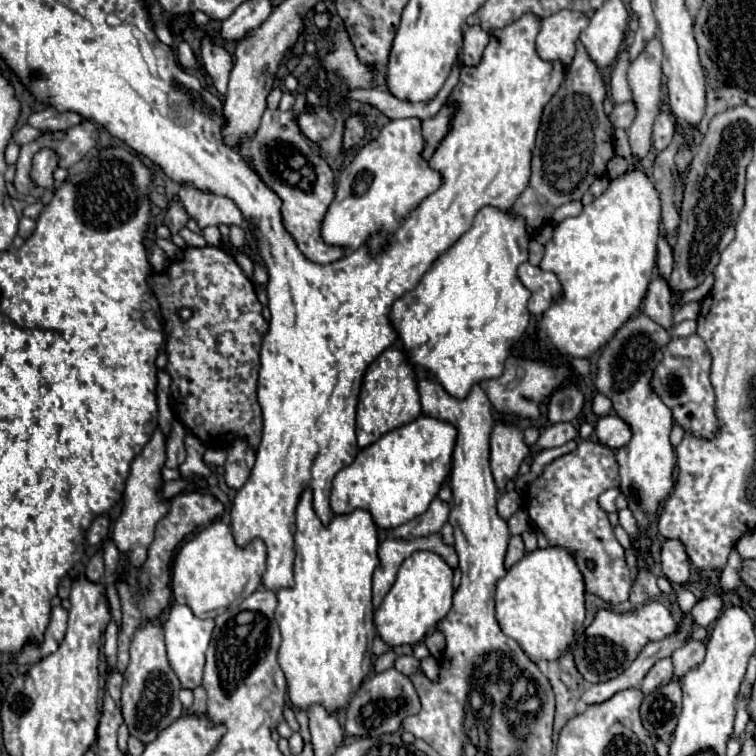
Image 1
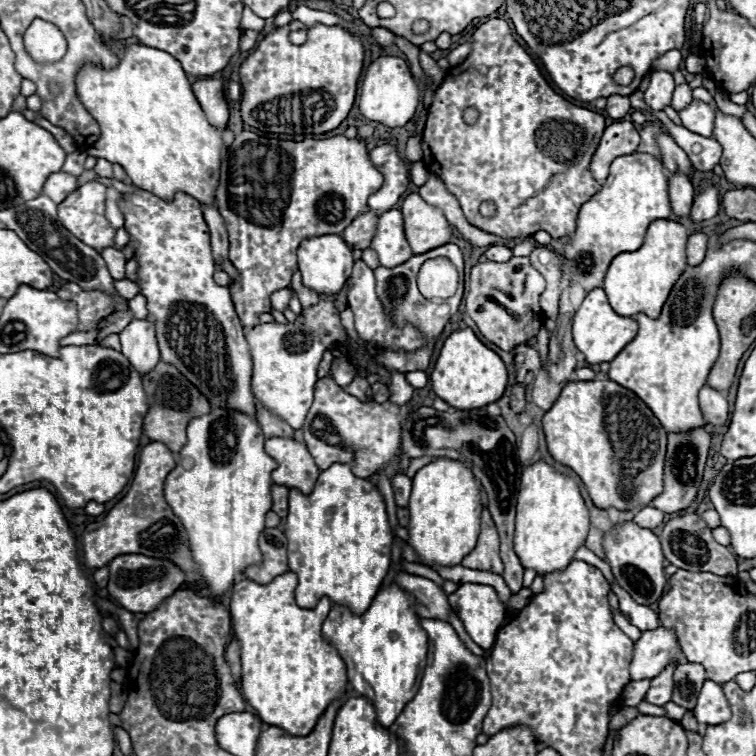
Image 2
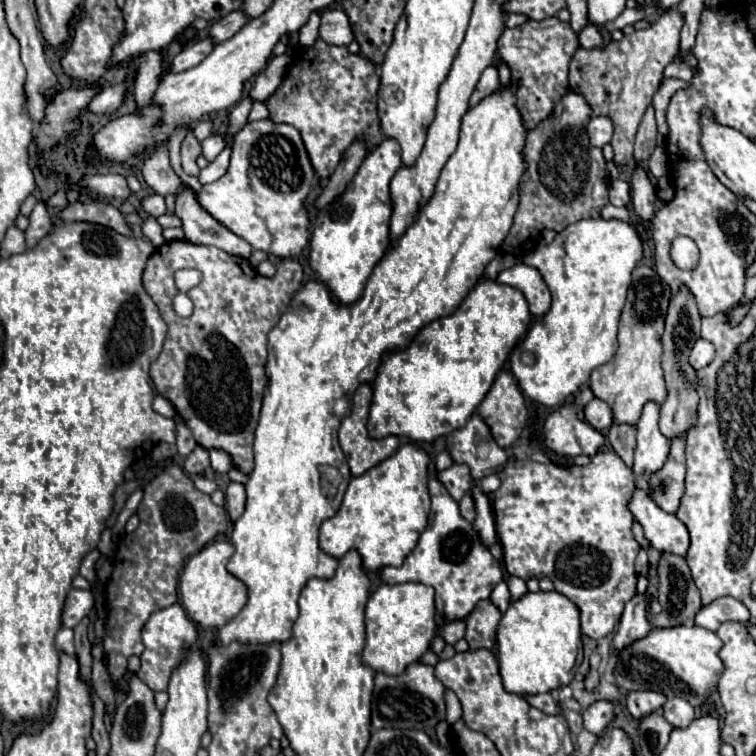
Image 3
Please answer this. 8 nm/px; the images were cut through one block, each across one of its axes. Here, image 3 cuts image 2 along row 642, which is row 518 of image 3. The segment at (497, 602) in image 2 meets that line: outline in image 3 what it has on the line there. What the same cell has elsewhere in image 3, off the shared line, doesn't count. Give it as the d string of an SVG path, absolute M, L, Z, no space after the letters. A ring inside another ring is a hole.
M478 486L472 488L472 496L474 496L474 502L476 502L474 528L478 530L482 542L486 546L492 546L496 542L496 526L494 526L494 516L492 516L492 510L490 510L488 496L482 494L482 490Z

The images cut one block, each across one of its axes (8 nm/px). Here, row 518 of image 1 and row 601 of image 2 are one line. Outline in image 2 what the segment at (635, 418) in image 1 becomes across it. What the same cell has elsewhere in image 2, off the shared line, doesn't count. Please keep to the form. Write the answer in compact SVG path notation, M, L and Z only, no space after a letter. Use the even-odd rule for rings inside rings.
M624 522L620 526L614 526L604 534L602 548L606 554L606 562L610 564L616 582L638 602L644 606L650 606L660 600L662 590L666 586L666 574L664 574L664 554L660 548L658 536L648 530L640 528L636 522Z

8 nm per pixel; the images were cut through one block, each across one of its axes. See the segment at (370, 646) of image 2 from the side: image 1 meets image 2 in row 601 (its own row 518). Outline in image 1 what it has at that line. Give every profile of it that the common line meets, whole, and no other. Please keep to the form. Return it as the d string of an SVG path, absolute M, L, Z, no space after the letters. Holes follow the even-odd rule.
M420 414L416 420L400 426L398 430L386 432L368 448L362 448L358 452L356 460L348 468L344 468L336 474L336 478L332 482L332 494L330 494L332 512L348 514L356 508L364 508L372 514L376 526L386 528L386 530L396 528L396 526L420 516L428 508L428 504L436 498L442 482L450 474L456 436L458 436L458 430L450 422L438 420L438 418L432 418L426 414Z

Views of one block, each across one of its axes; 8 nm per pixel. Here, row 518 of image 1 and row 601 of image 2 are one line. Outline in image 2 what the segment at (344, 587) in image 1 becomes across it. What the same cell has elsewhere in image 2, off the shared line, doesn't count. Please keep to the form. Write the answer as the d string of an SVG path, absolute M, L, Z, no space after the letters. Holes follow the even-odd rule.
M332 464L318 476L312 494L304 496L296 488L290 490L290 510L284 524L284 534L288 538L288 566L290 572L298 576L296 604L300 608L312 610L320 598L326 596L334 604L348 606L358 616L368 610L388 574L390 546L394 538L388 524L384 498L374 484L364 478L356 478L348 464Z

